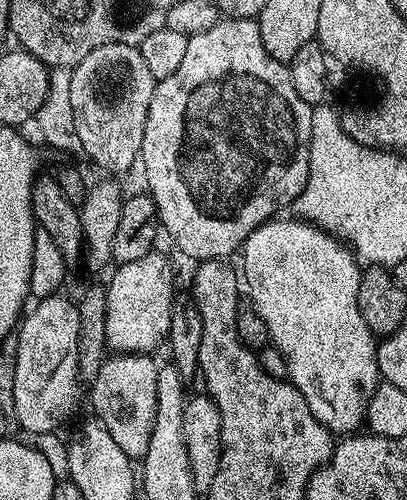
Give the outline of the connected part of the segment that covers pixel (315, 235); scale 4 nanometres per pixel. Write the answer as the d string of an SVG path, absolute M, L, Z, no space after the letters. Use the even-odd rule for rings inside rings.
M288 217L289 219L282 218L264 222L242 244L243 270L241 266L241 278L245 283L245 294L246 297L247 294L251 297L248 299L250 305L254 306L257 316L261 316L261 320L265 320L265 328L269 328L270 345L278 348L285 356L287 361L287 378L301 392L301 396L305 396L305 404L309 404L309 412L313 412L313 416L317 416L317 420L326 430L343 436L348 432L358 431L364 425L367 416L367 405L373 396L375 387L381 381L379 361L375 355L377 338L376 335L371 333L369 324L365 324L365 316L361 316L359 305L357 304L361 266L355 255L351 253L350 249L336 235L329 234L326 230L320 230L318 226L306 220L292 220L290 217Z

